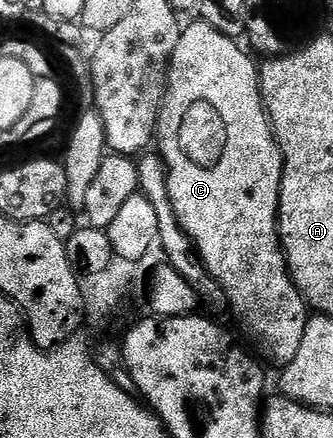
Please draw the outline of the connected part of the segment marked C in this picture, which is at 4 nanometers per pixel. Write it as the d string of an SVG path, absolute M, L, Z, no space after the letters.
M195 21L183 28L180 40L172 54L172 63L168 66L168 90L164 93L164 103L160 106L160 120L156 123L155 138L158 140L158 154L168 169L168 188L170 201L174 205L174 213L182 225L182 229L190 236L196 246L196 252L206 265L206 269L218 281L224 290L227 306L236 310L236 319L256 339L261 339L260 347L277 365L294 361L294 353L298 353L298 345L302 345L302 333L306 333L306 325L310 318L310 308L303 295L294 285L292 275L288 272L288 262L284 259L284 248L280 246L280 182L284 172L284 158L276 137L272 134L272 124L268 121L268 112L264 109L264 99L260 96L260 73L257 64L239 46L237 40L218 33L210 24Z

